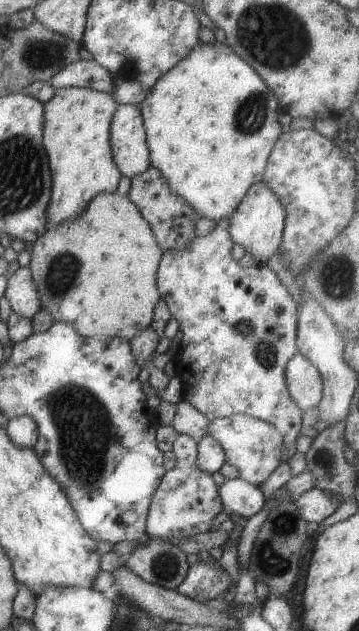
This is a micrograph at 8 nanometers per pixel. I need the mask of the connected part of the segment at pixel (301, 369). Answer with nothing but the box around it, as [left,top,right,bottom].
[284,354,323,413]

